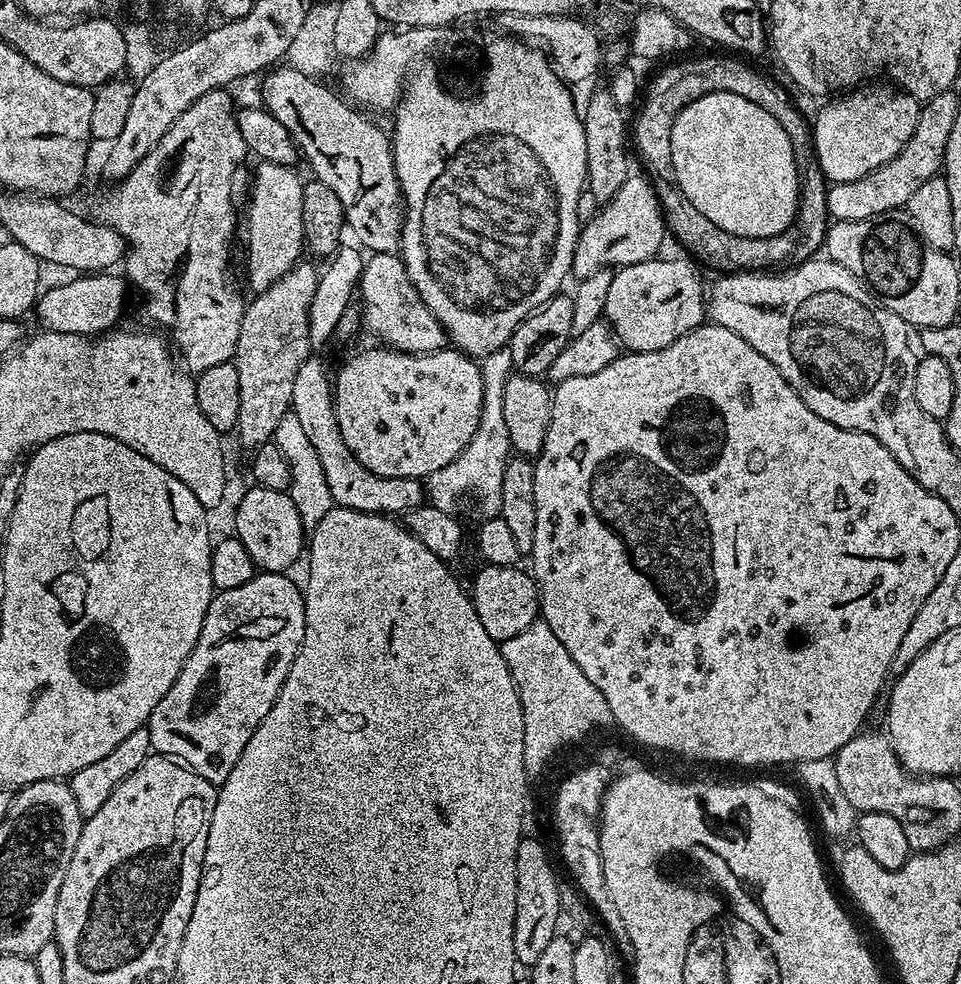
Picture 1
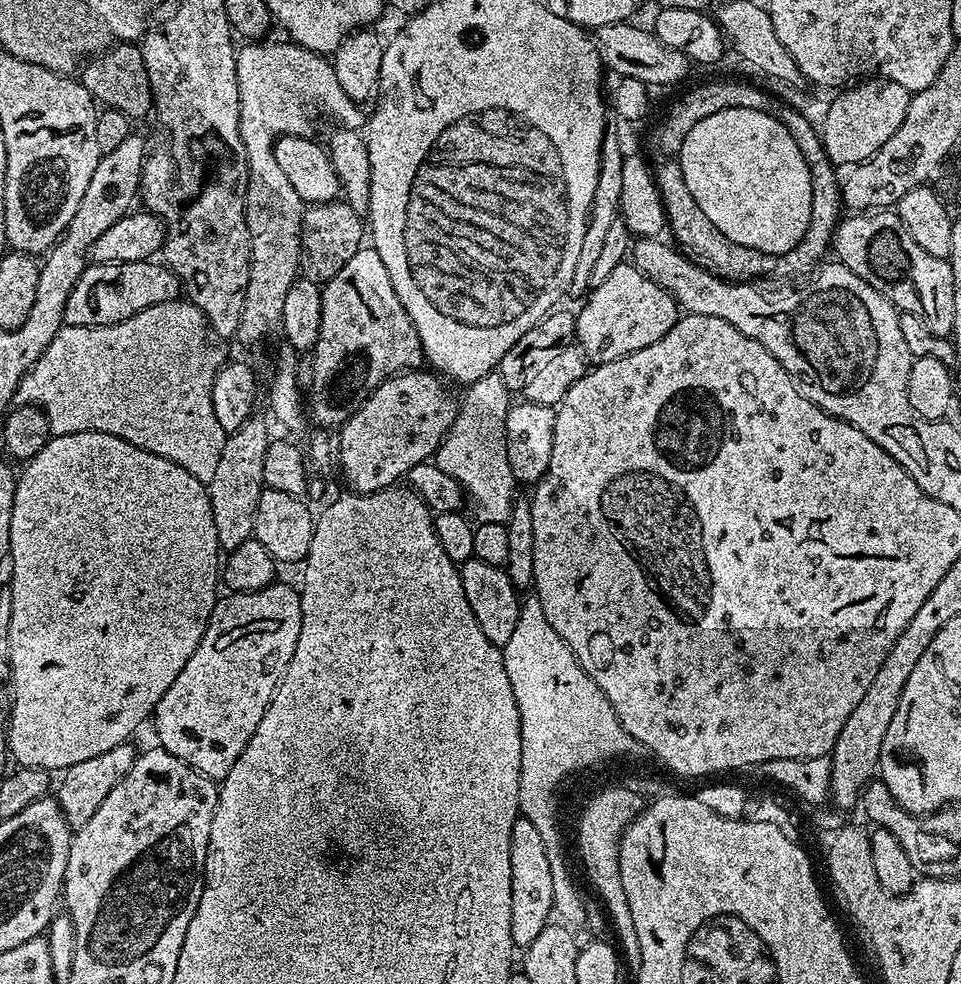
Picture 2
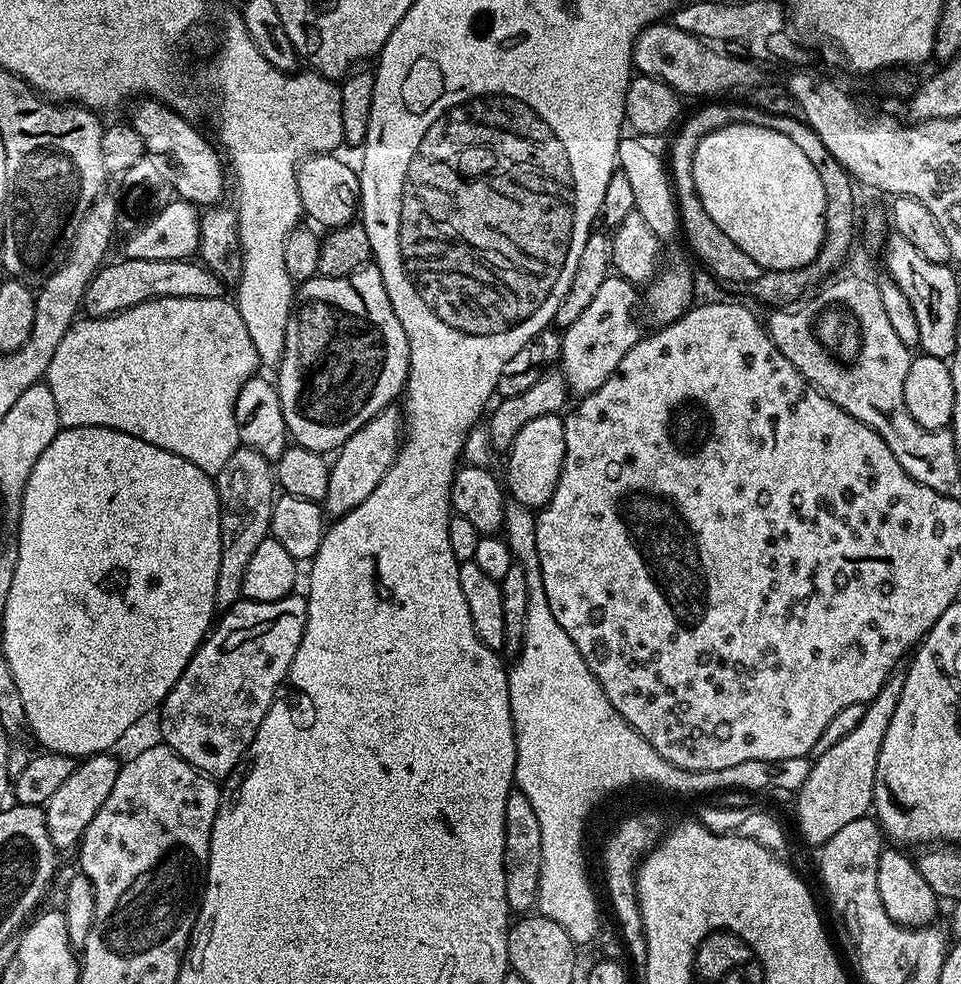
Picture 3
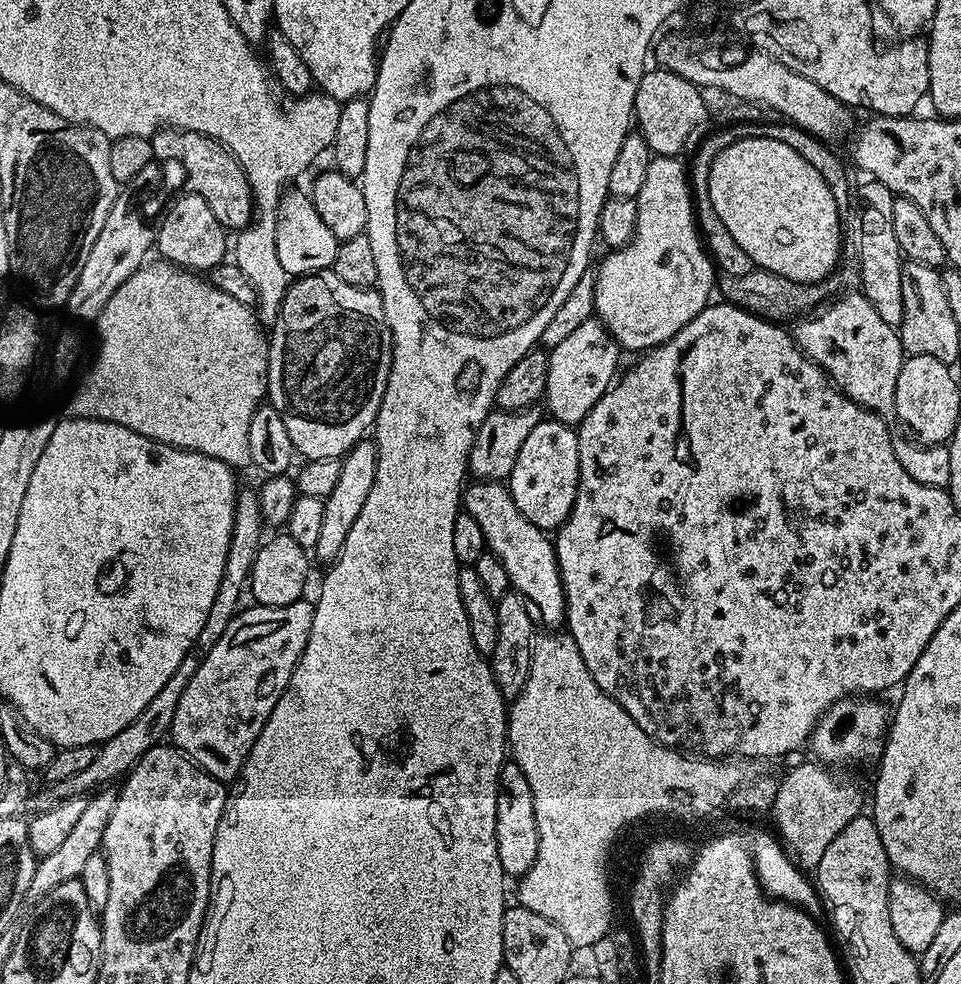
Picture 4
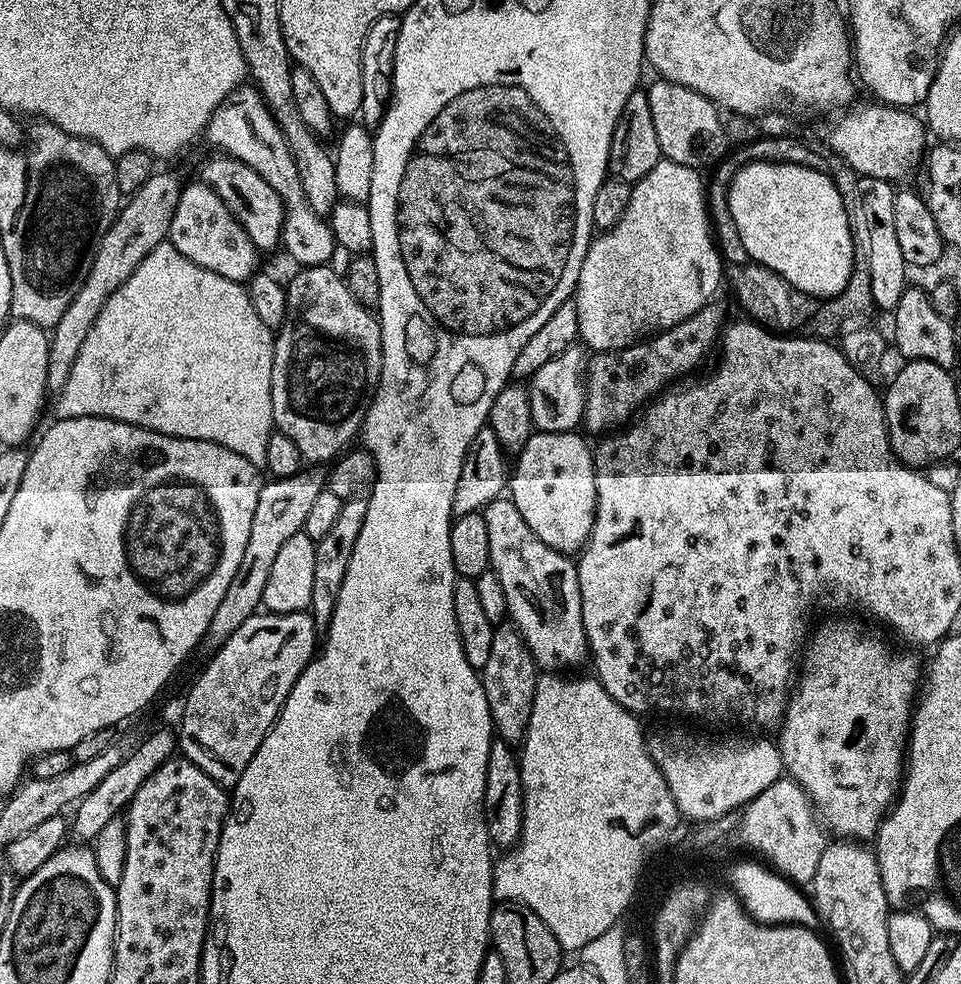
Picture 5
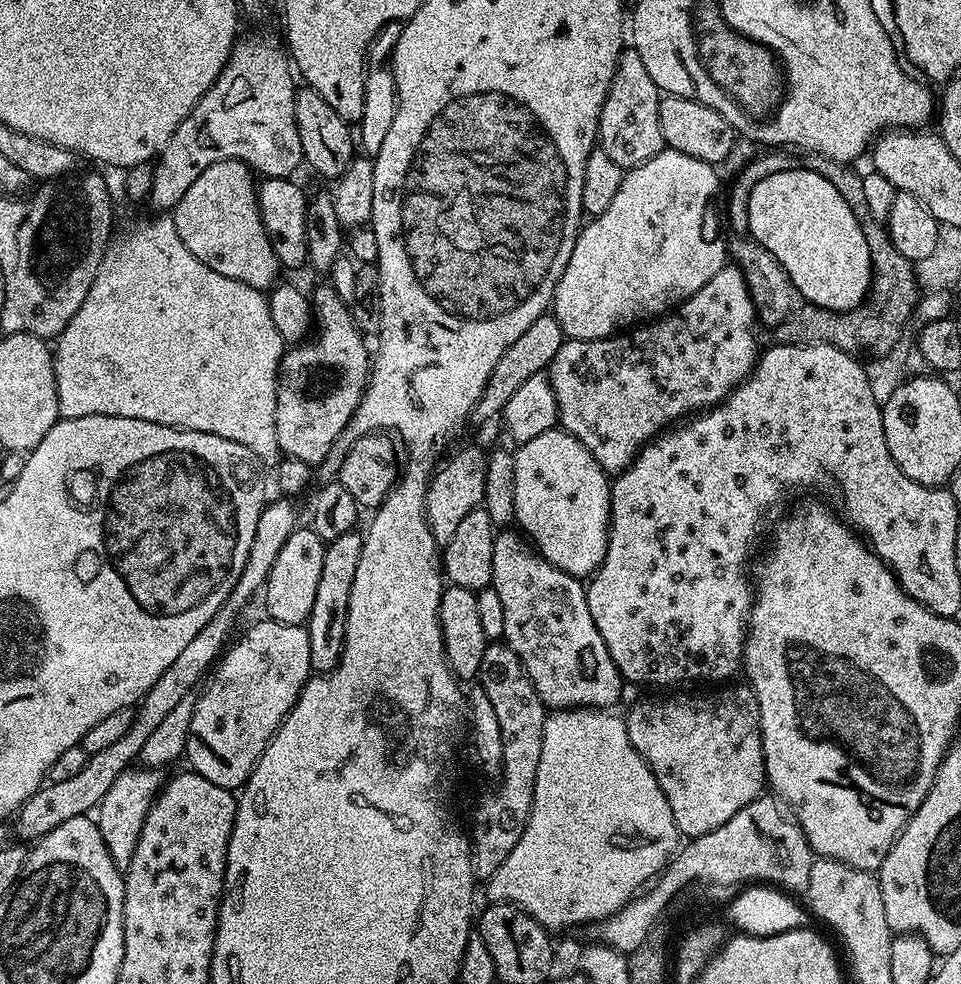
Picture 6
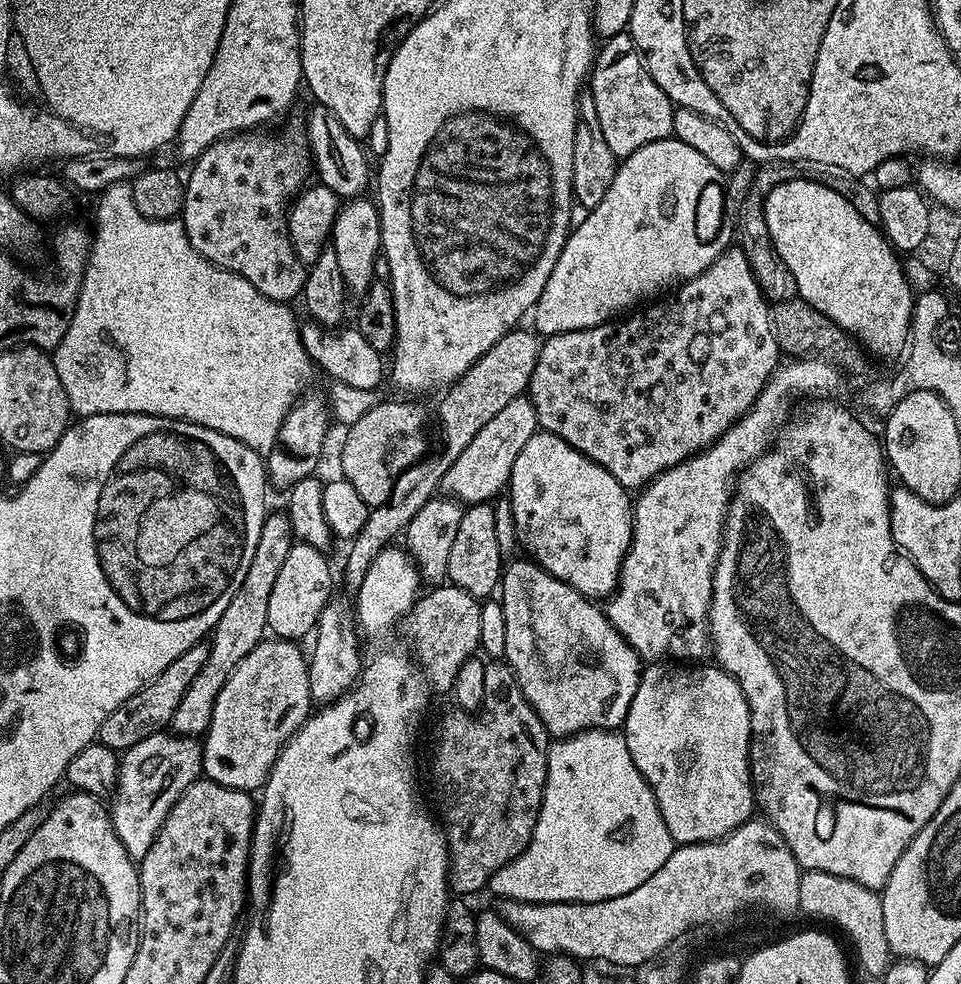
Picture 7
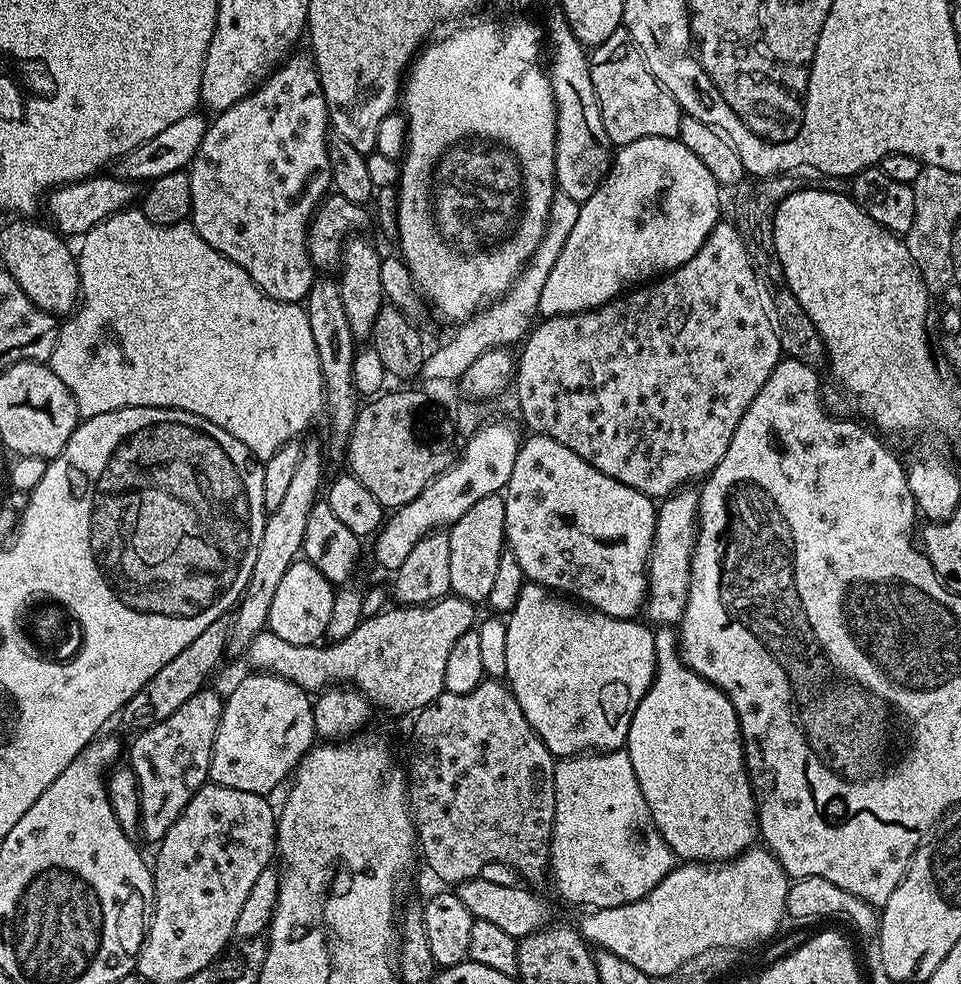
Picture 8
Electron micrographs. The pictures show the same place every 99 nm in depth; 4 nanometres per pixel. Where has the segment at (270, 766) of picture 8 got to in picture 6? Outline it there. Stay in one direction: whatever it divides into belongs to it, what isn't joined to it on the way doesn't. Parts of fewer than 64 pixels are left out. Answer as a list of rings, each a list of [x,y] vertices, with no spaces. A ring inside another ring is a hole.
[[[271,618],[263,619],[253,628],[246,629],[244,637],[223,653],[215,669],[216,677],[212,681],[207,681],[208,689],[204,693],[199,693],[192,715],[192,736],[204,744],[192,742],[186,749],[186,760],[192,763],[189,764],[191,771],[214,782],[214,786],[222,786],[229,790],[244,787],[250,774],[256,769],[260,755],[280,729],[280,723],[287,718],[290,710],[298,702],[304,683],[313,675],[307,627],[304,624],[287,624]]]

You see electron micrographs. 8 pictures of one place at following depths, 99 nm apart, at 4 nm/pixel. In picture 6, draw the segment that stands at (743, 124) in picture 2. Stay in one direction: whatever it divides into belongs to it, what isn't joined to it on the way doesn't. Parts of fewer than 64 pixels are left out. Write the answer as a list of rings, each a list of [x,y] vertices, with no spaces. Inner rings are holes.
[[[797,166],[785,172],[770,174],[770,178],[762,178],[762,182],[754,186],[747,201],[751,239],[757,240],[767,252],[772,253],[809,305],[846,312],[865,303],[872,284],[870,248],[863,236],[862,226],[854,216],[854,210],[847,205],[833,183],[820,173],[812,172],[805,166]]]

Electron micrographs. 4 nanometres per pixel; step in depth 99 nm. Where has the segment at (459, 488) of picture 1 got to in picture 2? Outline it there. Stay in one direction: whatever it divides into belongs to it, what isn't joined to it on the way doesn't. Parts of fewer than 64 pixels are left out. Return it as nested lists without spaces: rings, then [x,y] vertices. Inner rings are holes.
[[[496,370],[475,380],[465,392],[468,393],[459,401],[456,421],[436,451],[434,463],[464,487],[467,499],[476,507],[477,521],[507,522],[512,505],[518,499],[518,482],[514,470],[510,470],[510,458],[506,454],[506,414],[514,400]]]

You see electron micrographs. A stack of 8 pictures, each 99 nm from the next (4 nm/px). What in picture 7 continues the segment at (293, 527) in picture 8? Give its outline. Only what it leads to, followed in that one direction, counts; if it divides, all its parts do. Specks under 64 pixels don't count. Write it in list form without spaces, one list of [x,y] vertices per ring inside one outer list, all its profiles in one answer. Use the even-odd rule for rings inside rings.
[[[283,511],[265,515],[262,534],[258,534],[258,546],[254,546],[254,558],[250,558],[250,570],[246,570],[246,578],[242,578],[242,586],[238,586],[238,594],[230,598],[230,606],[222,610],[222,618],[212,628],[206,666],[198,670],[194,682],[190,682],[186,694],[182,694],[182,702],[178,702],[178,710],[170,725],[177,736],[199,737],[208,731],[208,723],[214,714],[214,702],[218,702],[218,694],[222,694],[222,686],[226,686],[226,678],[234,674],[238,662],[254,650],[269,631],[268,615],[270,614],[270,593],[274,590],[274,582],[286,562],[286,554],[290,554],[294,543],[292,527]]]

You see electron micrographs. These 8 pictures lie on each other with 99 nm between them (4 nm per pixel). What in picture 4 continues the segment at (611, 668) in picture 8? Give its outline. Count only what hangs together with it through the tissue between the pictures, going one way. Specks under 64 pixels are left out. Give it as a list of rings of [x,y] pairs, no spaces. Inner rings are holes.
[[[476,480],[469,483],[462,493],[462,508],[478,522],[482,530],[482,538],[486,545],[487,551],[506,566],[506,574],[510,574],[512,583],[511,591],[518,593],[526,602],[526,614],[535,624],[544,630],[556,630],[565,623],[564,619],[564,587],[560,577],[560,567],[556,557],[556,545],[551,539],[546,537],[545,529],[534,526],[518,506],[514,506],[514,498],[510,494],[507,483],[499,480]]]

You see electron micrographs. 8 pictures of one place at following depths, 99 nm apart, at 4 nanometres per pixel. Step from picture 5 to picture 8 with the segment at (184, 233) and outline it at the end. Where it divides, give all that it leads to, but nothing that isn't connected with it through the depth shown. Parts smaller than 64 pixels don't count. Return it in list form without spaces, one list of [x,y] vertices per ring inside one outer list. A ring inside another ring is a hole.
[[[297,51],[289,55],[288,59],[260,85],[251,92],[242,102],[219,113],[208,125],[206,134],[202,138],[202,146],[198,146],[198,154],[192,159],[188,177],[190,178],[190,194],[192,195],[192,215],[190,223],[201,238],[210,242],[218,254],[230,258],[261,288],[267,296],[275,300],[285,300],[288,304],[295,304],[307,297],[313,280],[318,272],[312,266],[312,259],[308,253],[308,226],[312,222],[312,214],[321,200],[329,195],[332,188],[332,175],[330,174],[330,158],[328,157],[328,141],[330,136],[330,125],[328,123],[328,107],[326,98],[322,94],[322,82],[318,78],[316,61],[312,59],[307,51]]]

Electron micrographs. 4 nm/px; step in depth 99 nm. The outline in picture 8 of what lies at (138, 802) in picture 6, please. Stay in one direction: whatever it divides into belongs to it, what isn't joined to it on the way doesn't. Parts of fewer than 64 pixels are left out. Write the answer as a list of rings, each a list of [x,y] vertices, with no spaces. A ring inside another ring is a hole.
[[[205,690],[194,694],[190,702],[178,706],[166,722],[158,722],[158,726],[148,728],[135,737],[132,744],[132,760],[130,767],[134,770],[138,790],[140,791],[140,836],[143,839],[158,842],[174,826],[180,811],[188,805],[190,798],[198,794],[198,790],[209,783],[208,771],[210,770],[210,758],[214,750],[214,738],[218,734],[218,722],[224,709],[224,700],[216,692]]]

